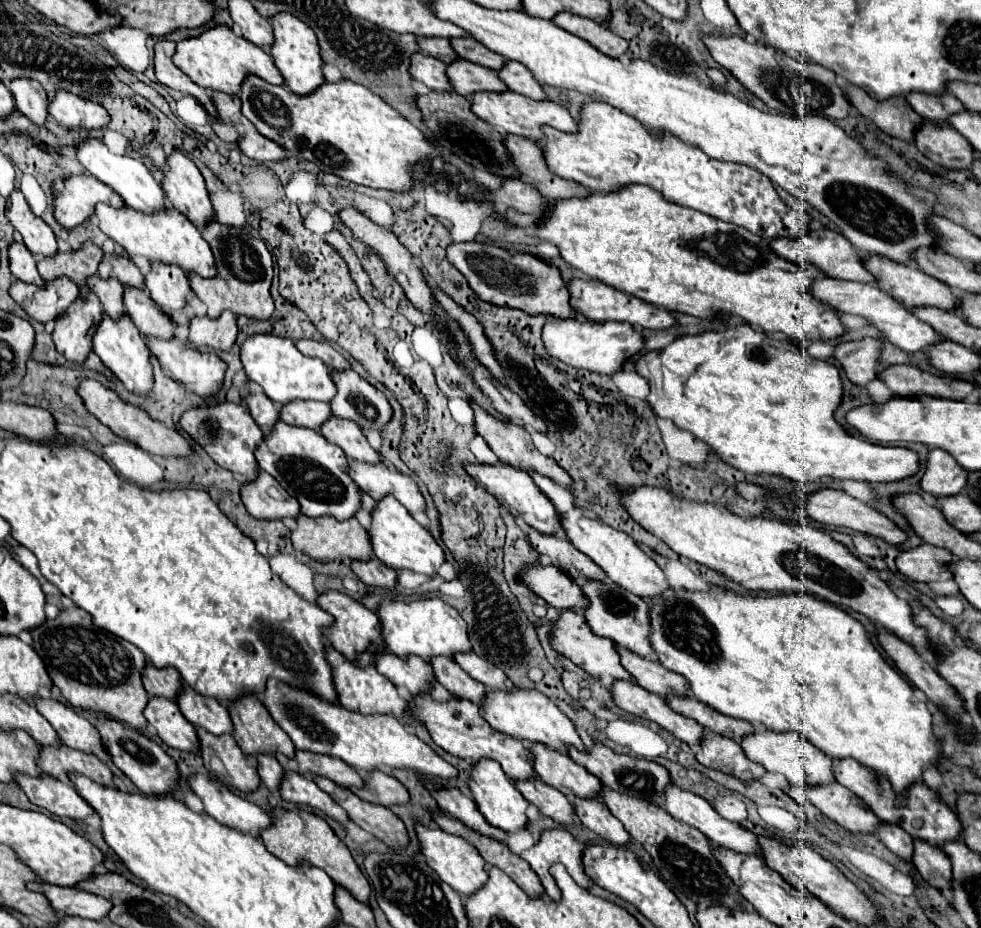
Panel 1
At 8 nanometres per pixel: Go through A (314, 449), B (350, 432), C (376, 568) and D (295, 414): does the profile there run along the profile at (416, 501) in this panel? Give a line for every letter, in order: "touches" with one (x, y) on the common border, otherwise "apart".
A: touches (352, 477)
B: touches (365, 461)
C: apart
D: apart

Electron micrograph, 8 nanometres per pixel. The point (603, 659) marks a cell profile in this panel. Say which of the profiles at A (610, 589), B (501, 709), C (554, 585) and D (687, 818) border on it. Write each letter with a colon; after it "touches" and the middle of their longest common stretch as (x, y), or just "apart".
A: touches (595, 633)
B: apart
C: touches (572, 610)
D: apart

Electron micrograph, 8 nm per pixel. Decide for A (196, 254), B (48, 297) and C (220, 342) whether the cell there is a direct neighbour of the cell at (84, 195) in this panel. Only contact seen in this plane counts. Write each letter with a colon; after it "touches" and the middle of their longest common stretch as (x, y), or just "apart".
A: touches (108, 205)
B: apart
C: apart

